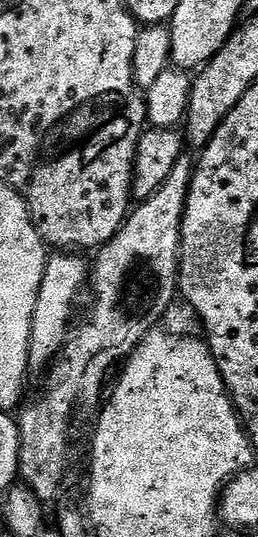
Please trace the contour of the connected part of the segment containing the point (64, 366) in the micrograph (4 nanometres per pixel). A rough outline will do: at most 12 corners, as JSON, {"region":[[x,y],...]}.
{"region":[[193,170],[133,206],[90,271],[44,392],[19,408],[19,478],[68,475],[72,414],[177,302]]}

